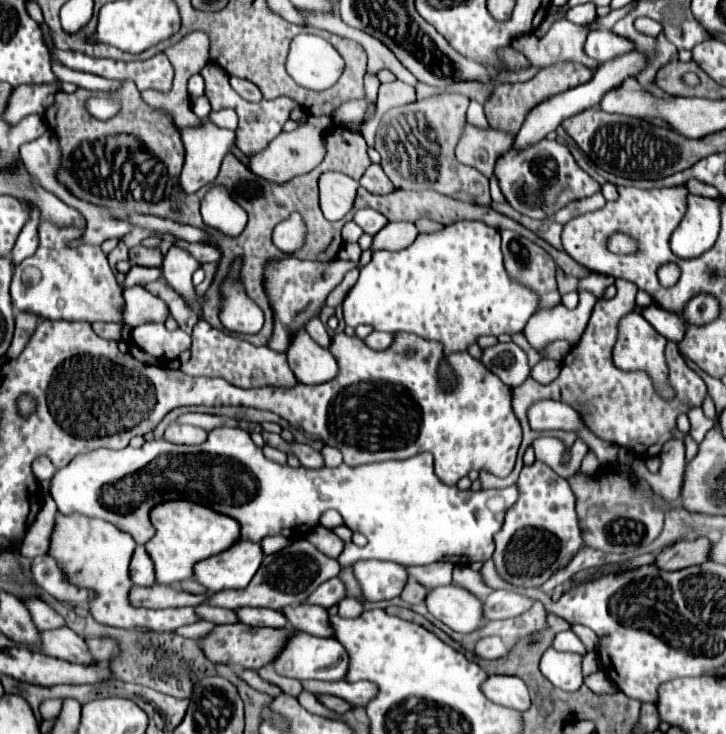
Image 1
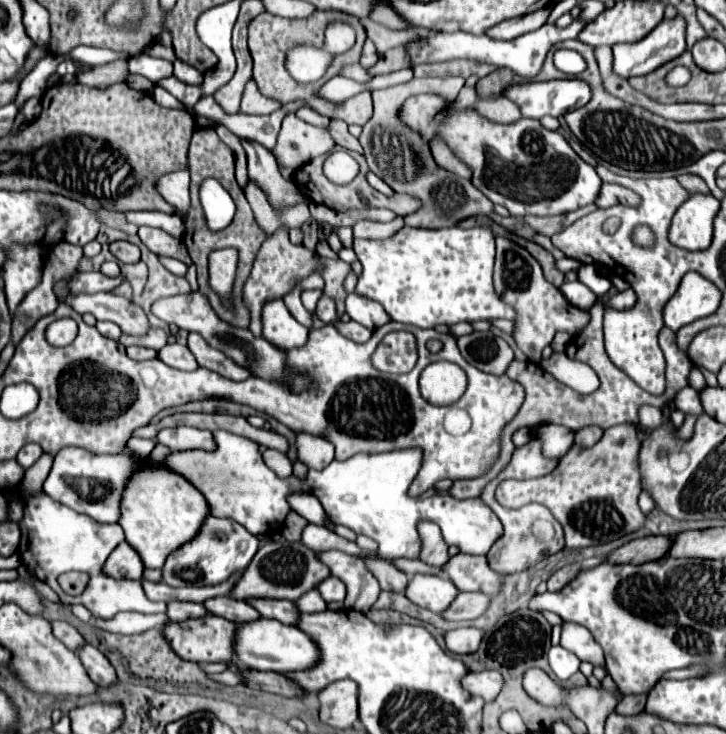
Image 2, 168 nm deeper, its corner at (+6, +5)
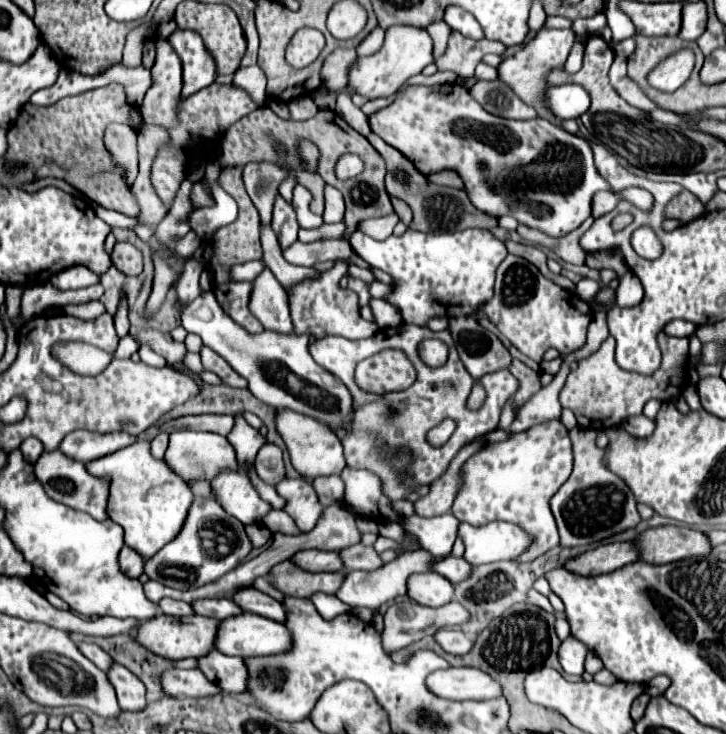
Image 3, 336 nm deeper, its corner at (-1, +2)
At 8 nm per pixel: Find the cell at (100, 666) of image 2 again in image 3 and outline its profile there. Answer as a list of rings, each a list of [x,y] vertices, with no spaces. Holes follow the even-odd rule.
[[[113,664],[111,670],[107,672],[111,684],[117,690],[117,700],[121,710],[127,712],[141,712],[147,702],[145,702],[145,684],[131,674],[127,668],[123,668],[121,664]]]

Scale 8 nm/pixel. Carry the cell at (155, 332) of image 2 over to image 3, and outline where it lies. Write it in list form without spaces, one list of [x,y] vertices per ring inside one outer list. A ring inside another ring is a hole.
[[[125,336],[125,338],[121,338],[115,356],[117,358],[131,358],[135,352],[137,352],[137,342],[131,336]]]

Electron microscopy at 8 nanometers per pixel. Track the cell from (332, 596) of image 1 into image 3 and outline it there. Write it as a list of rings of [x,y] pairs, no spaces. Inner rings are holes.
[[[417,548],[413,552],[399,552],[395,560],[387,562],[385,566],[381,568],[375,568],[373,572],[365,572],[365,570],[359,570],[359,572],[349,572],[343,586],[339,588],[339,592],[335,594],[339,600],[343,600],[345,604],[349,606],[365,606],[365,608],[373,608],[375,612],[375,618],[373,618],[371,624],[378,633],[383,631],[383,616],[379,614],[379,608],[389,602],[389,600],[395,600],[397,596],[403,596],[407,594],[407,578],[413,574],[413,572],[427,572],[431,570],[433,566],[433,560],[443,560],[445,556],[431,556],[427,550],[423,548]]]

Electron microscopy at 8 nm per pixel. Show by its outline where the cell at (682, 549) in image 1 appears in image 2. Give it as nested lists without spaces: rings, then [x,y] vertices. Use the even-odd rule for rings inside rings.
[[[660,535],[660,537],[644,537],[634,539],[626,543],[624,547],[616,549],[608,555],[610,563],[648,563],[664,559],[672,547],[674,537],[672,535]]]

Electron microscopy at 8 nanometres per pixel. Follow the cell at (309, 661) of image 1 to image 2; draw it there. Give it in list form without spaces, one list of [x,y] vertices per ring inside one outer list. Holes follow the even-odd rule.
[[[258,619],[238,627],[236,661],[242,665],[250,665],[250,669],[296,673],[312,669],[314,665],[318,665],[318,659],[320,659],[320,649],[314,643],[314,639],[294,625],[284,625],[274,619]]]

